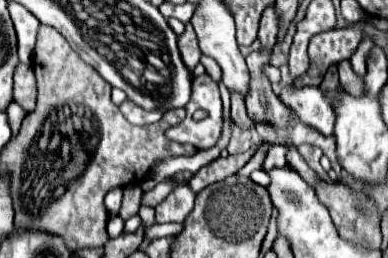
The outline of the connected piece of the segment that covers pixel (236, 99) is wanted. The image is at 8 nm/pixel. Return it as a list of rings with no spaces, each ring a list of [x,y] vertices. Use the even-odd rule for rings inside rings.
[[[230,92],[230,100],[232,100],[232,120],[240,128],[254,128],[252,120],[248,120],[248,114],[244,108],[244,96],[240,92]]]

